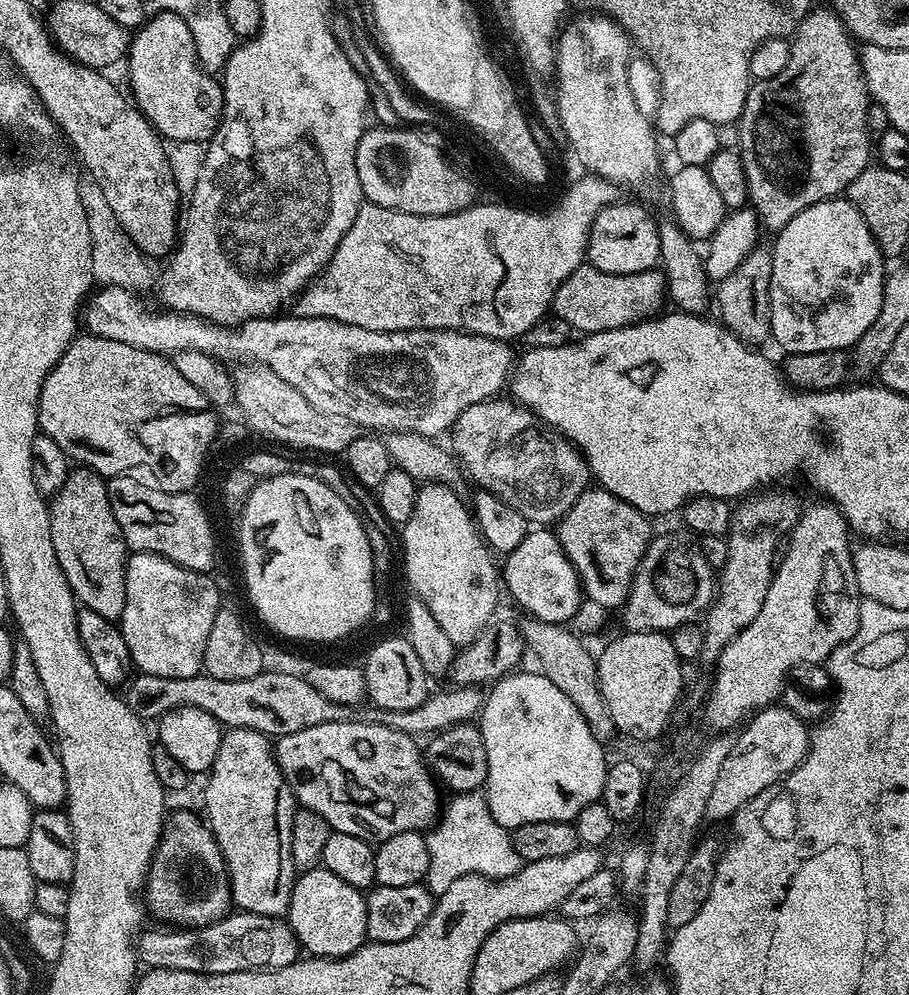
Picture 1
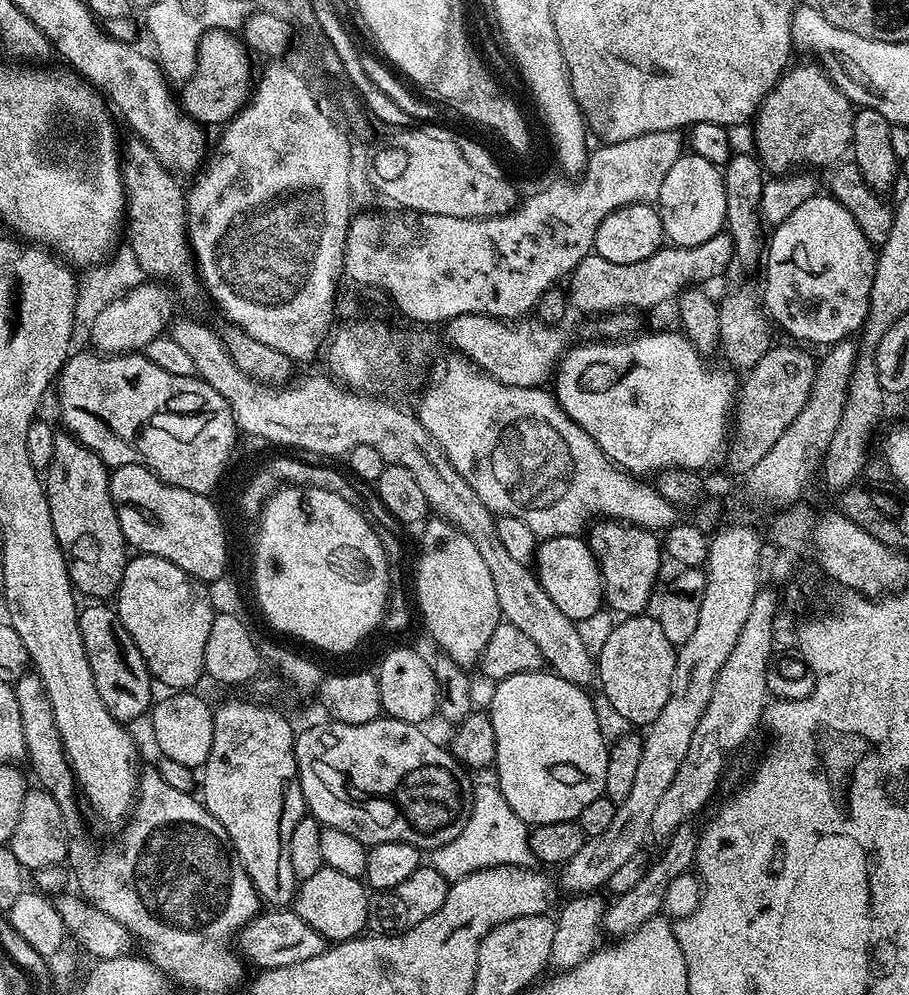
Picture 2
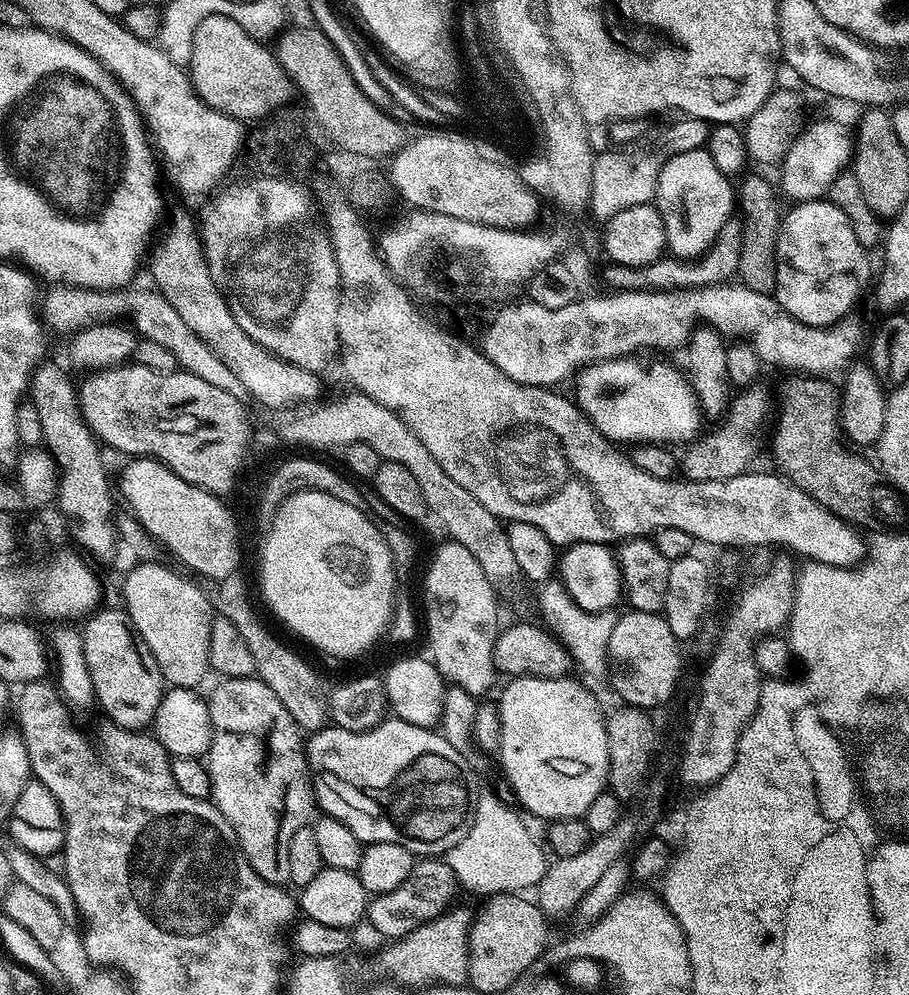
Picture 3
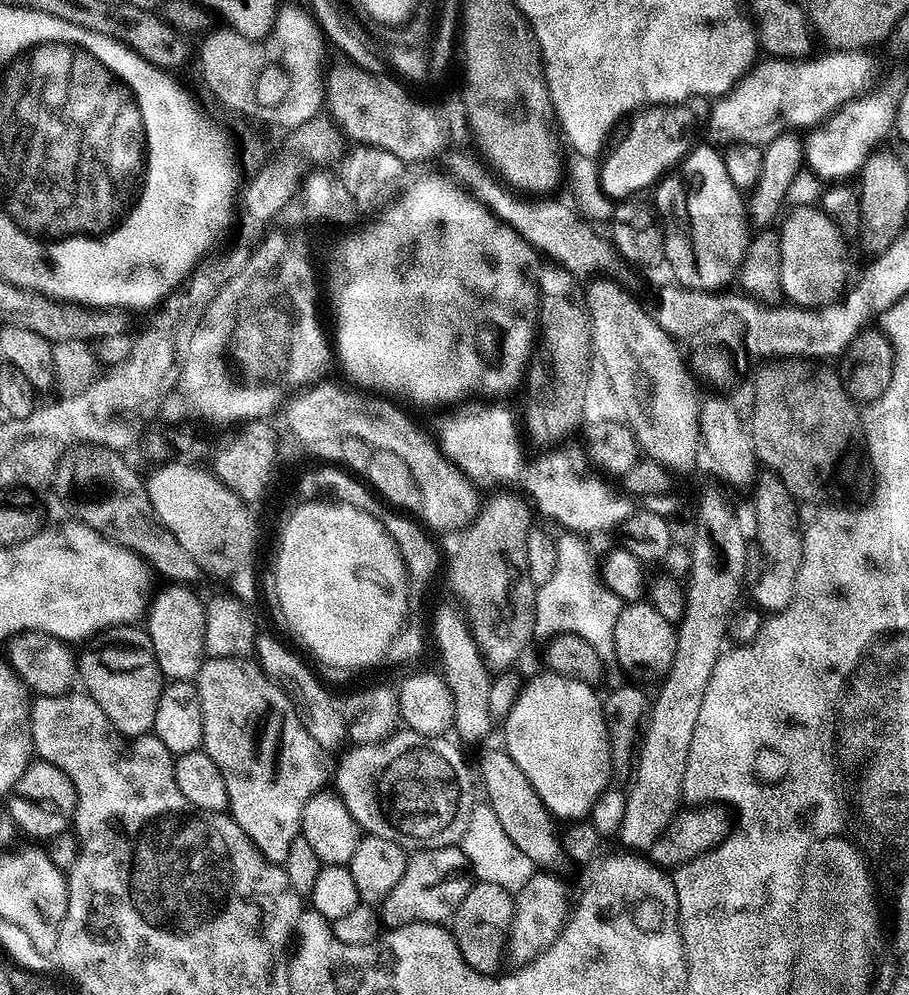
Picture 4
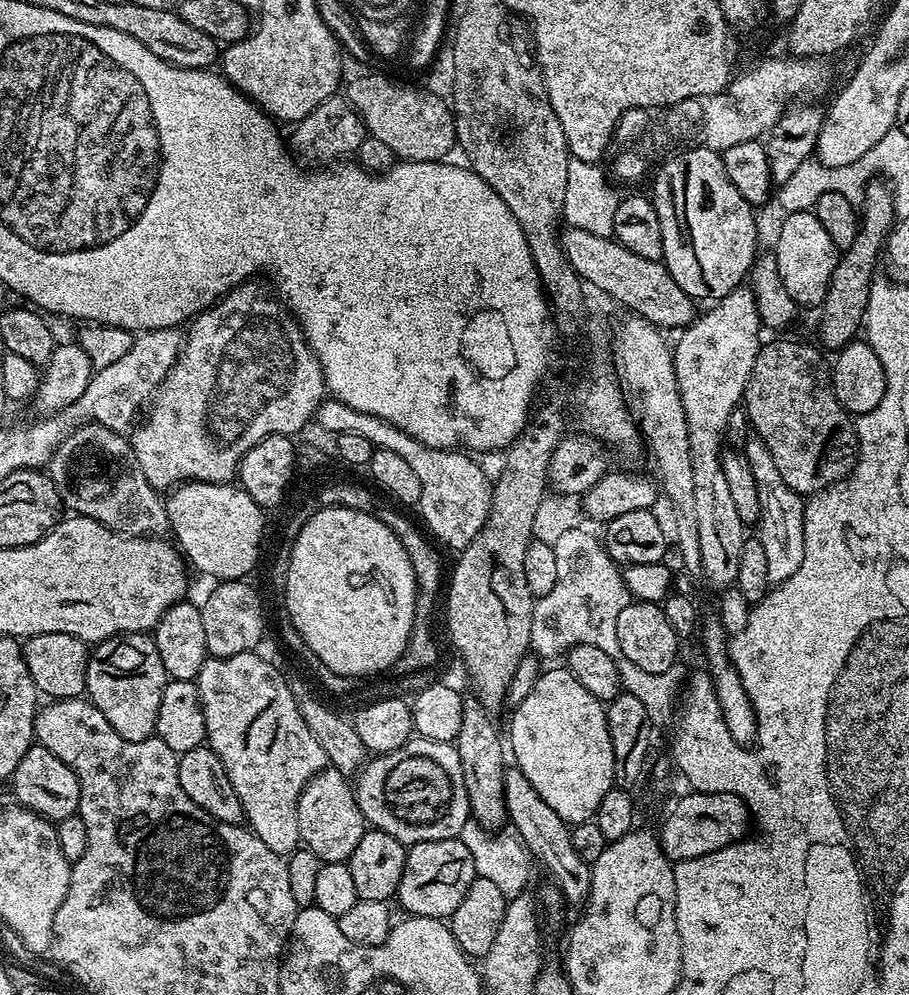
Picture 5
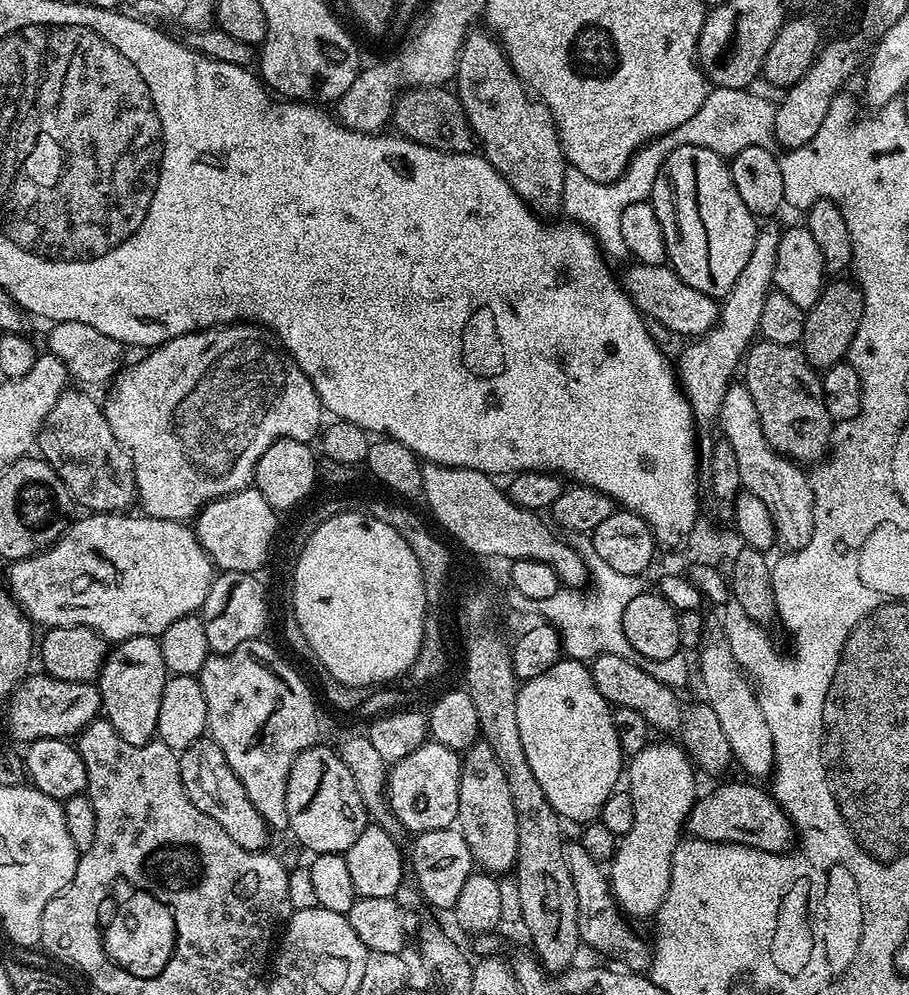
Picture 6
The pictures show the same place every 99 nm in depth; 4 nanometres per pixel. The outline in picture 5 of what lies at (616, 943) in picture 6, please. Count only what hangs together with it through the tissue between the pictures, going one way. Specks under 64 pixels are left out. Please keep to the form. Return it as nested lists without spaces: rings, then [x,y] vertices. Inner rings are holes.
[[[515,766],[509,767],[504,774],[504,801],[508,820],[516,827],[515,835],[533,857],[540,856],[545,870],[557,880],[553,881],[558,885],[561,897],[567,903],[569,900],[577,906],[583,905],[590,890],[592,866],[582,858],[582,854],[578,854],[578,850],[574,850],[570,825],[558,818],[550,806],[546,806],[542,794],[530,786],[530,778],[526,778],[526,774],[522,774],[522,770]]]

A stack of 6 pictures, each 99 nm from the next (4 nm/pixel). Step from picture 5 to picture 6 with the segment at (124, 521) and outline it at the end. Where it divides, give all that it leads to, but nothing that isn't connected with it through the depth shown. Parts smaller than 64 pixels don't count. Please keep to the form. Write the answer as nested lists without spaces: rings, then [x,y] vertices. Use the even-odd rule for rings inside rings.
[[[65,390],[60,395],[58,402],[54,404],[54,410],[46,418],[44,428],[40,432],[38,452],[44,461],[66,482],[66,486],[72,492],[73,501],[80,504],[89,513],[93,512],[119,512],[127,513],[131,504],[137,503],[136,499],[136,475],[132,469],[132,457],[126,451],[120,439],[110,430],[110,422],[104,416],[101,401],[87,396],[84,392],[72,392]]]

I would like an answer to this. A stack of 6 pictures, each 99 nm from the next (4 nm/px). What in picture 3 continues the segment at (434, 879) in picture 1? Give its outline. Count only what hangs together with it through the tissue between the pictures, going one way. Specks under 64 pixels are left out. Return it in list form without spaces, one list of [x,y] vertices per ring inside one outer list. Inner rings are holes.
[[[481,791],[477,795],[474,818],[466,838],[446,854],[450,870],[454,870],[457,885],[463,891],[465,888],[468,892],[477,892],[480,898],[500,892],[520,894],[525,891],[523,888],[535,889],[546,874],[550,860],[541,841],[539,844],[528,833],[527,826],[520,821],[521,813],[513,808],[503,804],[492,792]]]

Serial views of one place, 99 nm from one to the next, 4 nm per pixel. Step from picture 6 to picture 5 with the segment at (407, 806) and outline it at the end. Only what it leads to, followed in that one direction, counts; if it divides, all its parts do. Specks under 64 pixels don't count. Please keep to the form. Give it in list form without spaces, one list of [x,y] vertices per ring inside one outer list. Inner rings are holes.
[[[413,738],[398,750],[373,755],[355,777],[354,791],[365,821],[375,831],[390,834],[405,846],[418,842],[455,840],[470,822],[466,782],[462,778],[462,762],[458,762],[458,754],[451,743]]]

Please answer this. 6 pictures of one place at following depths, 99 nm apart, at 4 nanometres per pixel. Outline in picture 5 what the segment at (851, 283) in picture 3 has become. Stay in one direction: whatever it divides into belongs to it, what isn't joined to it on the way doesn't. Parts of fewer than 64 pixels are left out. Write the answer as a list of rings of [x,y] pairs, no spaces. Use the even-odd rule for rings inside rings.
[[[815,211],[790,212],[783,218],[785,220],[780,224],[780,233],[776,236],[774,247],[778,274],[782,274],[782,282],[797,306],[820,306],[826,298],[827,287],[830,286],[831,274],[838,259],[838,249],[834,242],[830,242],[830,234],[826,234],[822,222],[818,222]]]

